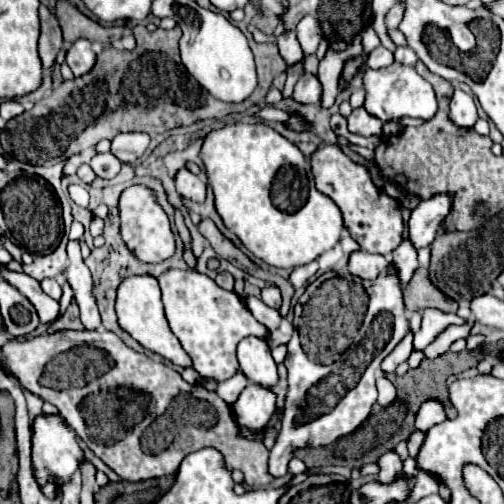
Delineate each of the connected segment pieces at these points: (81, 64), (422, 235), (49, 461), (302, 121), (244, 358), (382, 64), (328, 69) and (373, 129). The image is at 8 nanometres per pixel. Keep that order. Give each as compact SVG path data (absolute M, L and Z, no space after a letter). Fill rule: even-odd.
M86 38L76 40L70 46L68 54L66 54L66 64L70 66L70 70L74 72L74 76L88 74L92 70L94 62L96 62L96 54L92 50L92 42L86 40Z
M436 194L428 200L422 200L410 216L408 230L410 230L410 240L416 248L420 246L430 246L436 234L442 230L444 220L448 212L452 210L452 196L448 194Z
M38 416L34 422L34 436L32 436L32 462L36 470L36 478L44 490L46 496L54 496L54 484L46 484L44 478L52 476L56 484L68 480L74 470L78 468L78 462L82 460L82 450L78 444L78 438L74 430L64 422L62 416Z
M288 112L288 120L282 124L292 132L308 132L312 128L312 124L304 116L300 116L298 112Z
M254 336L244 338L238 344L238 362L240 362L240 370L250 382L260 384L264 388L276 386L278 382L276 362L272 360L266 340Z
M378 46L376 50L370 52L370 58L368 58L368 68L374 68L374 70L380 70L380 68L386 68L394 64L394 54L390 50L386 50L384 46Z
M358 34L353 39L351 47L348 50L334 50L332 44L328 46L324 58L320 60L318 68L318 78L322 82L324 94L322 94L322 106L328 108L334 104L334 98L338 96L338 80L344 64L355 54L362 55L361 35Z
M364 106L352 110L348 116L348 130L360 136L380 136L382 134L382 120L376 120Z

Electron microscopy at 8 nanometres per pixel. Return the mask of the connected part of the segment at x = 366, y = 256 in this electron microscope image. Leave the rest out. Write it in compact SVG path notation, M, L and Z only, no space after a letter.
M358 250L350 256L350 272L362 280L374 280L380 272L384 272L390 266L390 262L380 254L370 254L364 250Z

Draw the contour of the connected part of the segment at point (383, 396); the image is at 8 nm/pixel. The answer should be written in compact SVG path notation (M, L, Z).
M380 374L380 376L376 378L376 386L378 386L378 404L382 404L382 406L392 404L394 398L396 398L396 388L394 388L394 384L392 384L384 374Z

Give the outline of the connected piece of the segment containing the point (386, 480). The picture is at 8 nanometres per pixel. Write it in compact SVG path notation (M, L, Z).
M386 452L378 464L380 464L380 482L382 484L390 484L396 478L408 478L408 474L404 474L404 470L402 470L402 462L396 452Z

